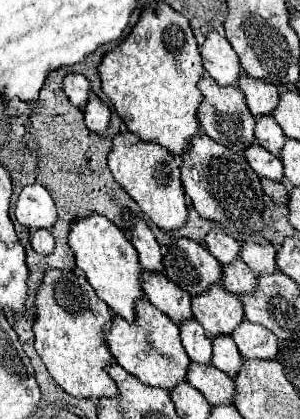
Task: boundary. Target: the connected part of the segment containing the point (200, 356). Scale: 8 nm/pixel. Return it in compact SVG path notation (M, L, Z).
M195 319L181 321L181 341L191 361L195 363L211 363L211 339L203 333L203 327Z

